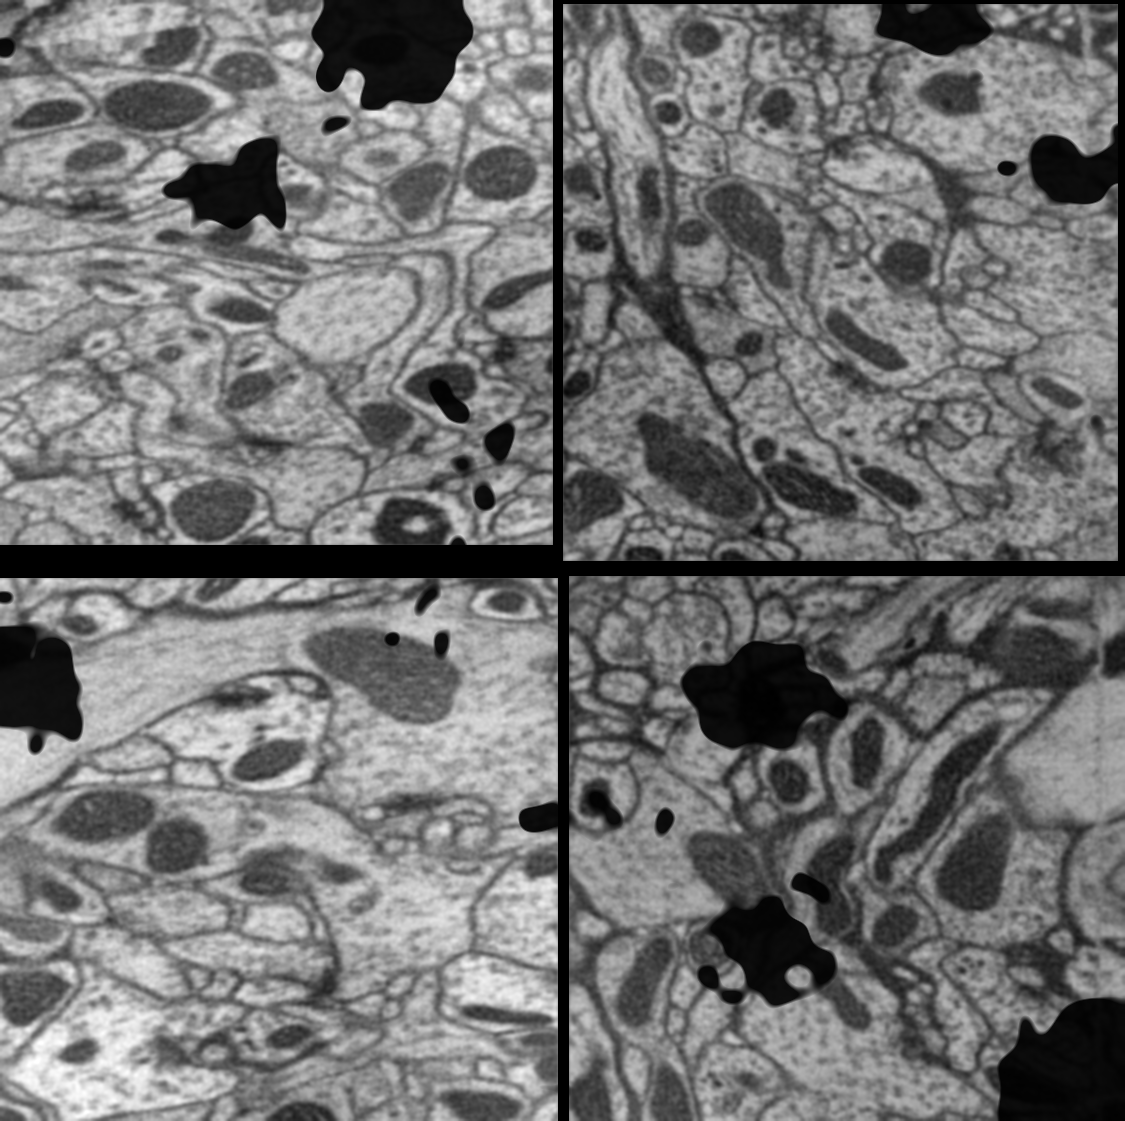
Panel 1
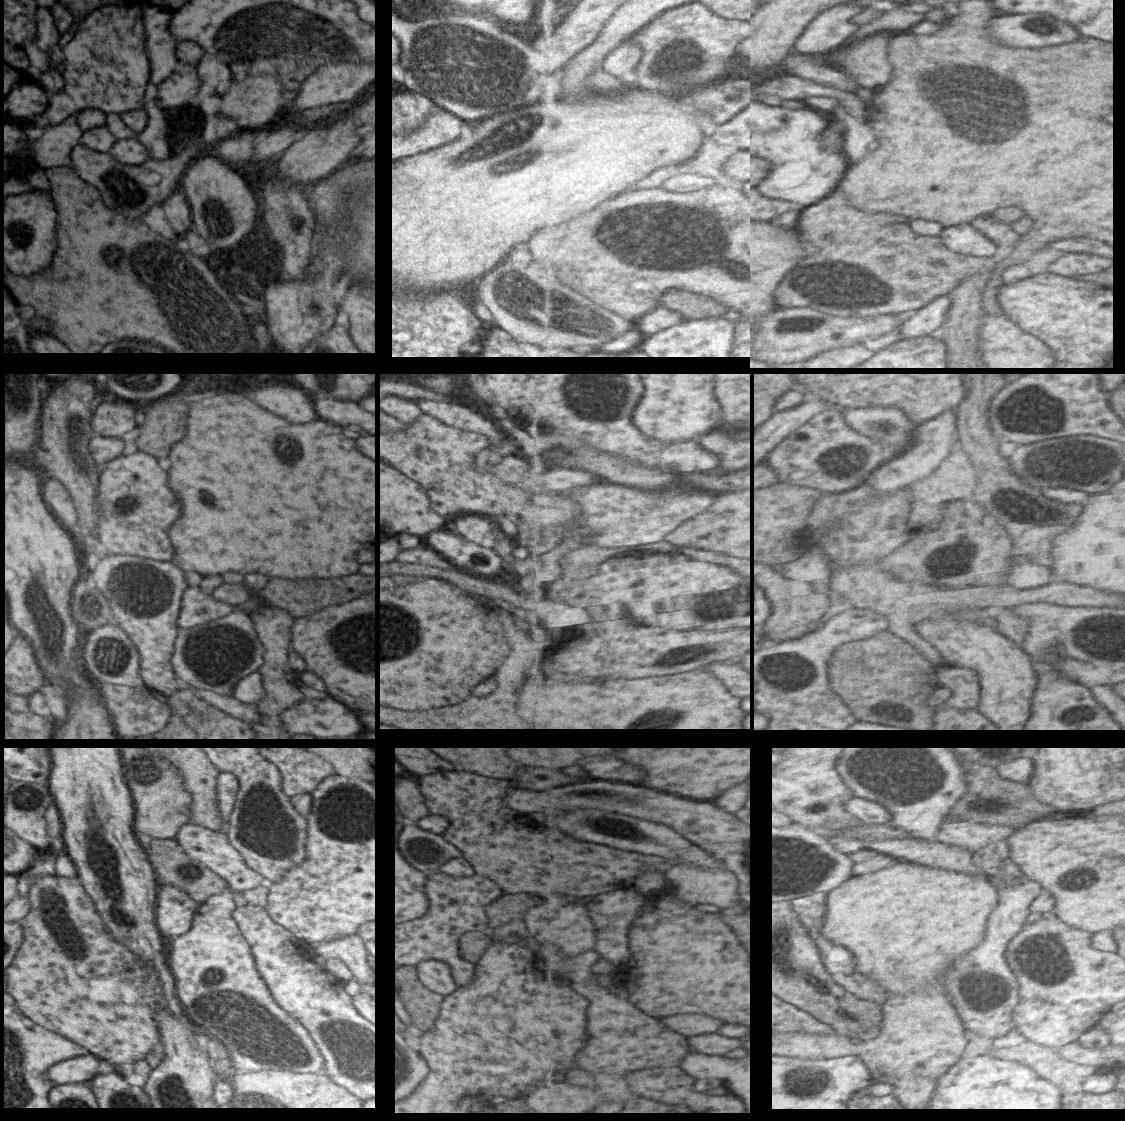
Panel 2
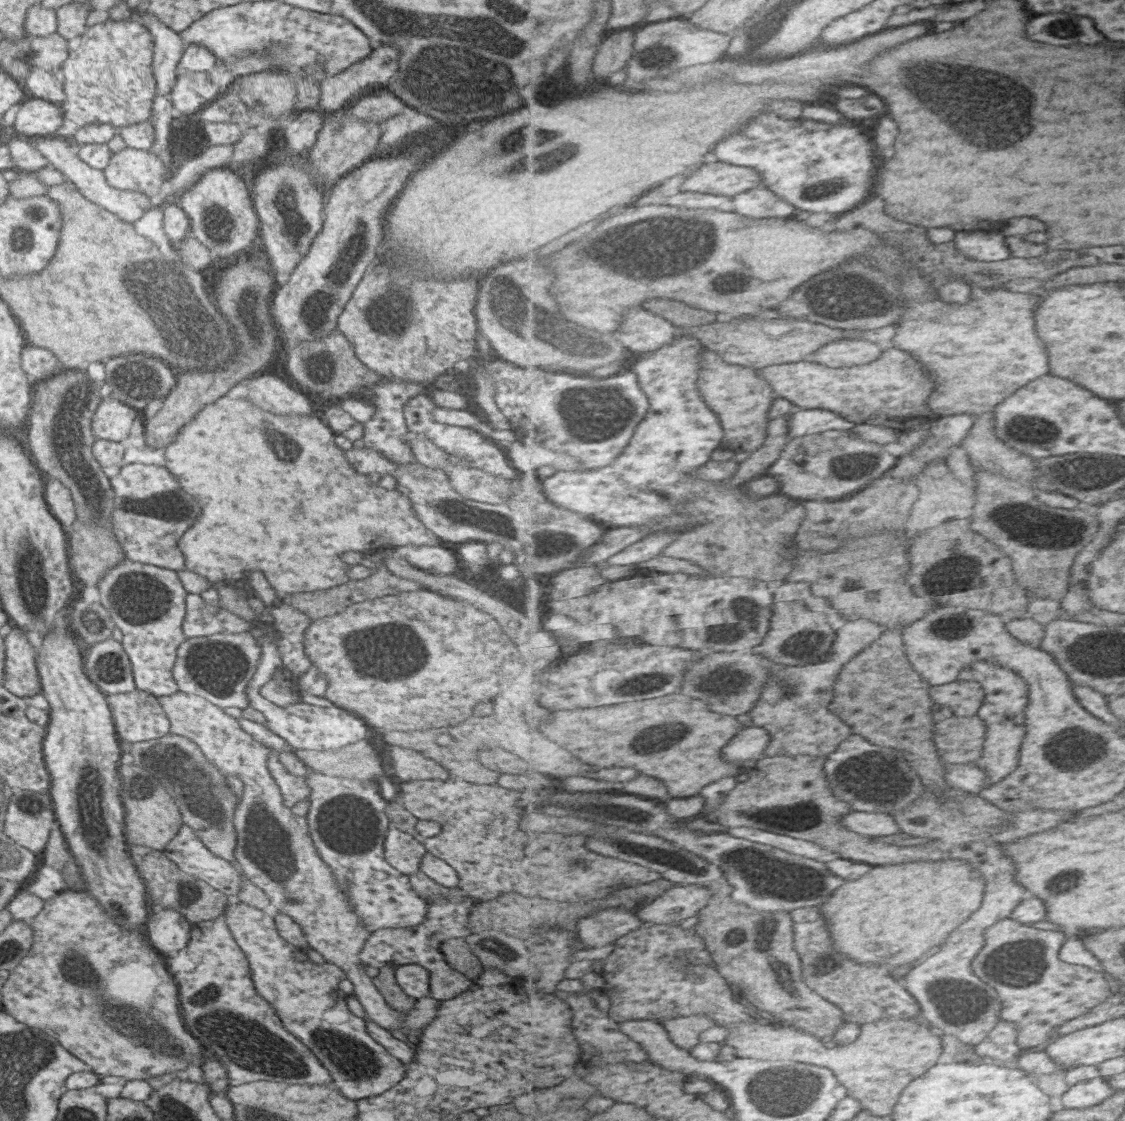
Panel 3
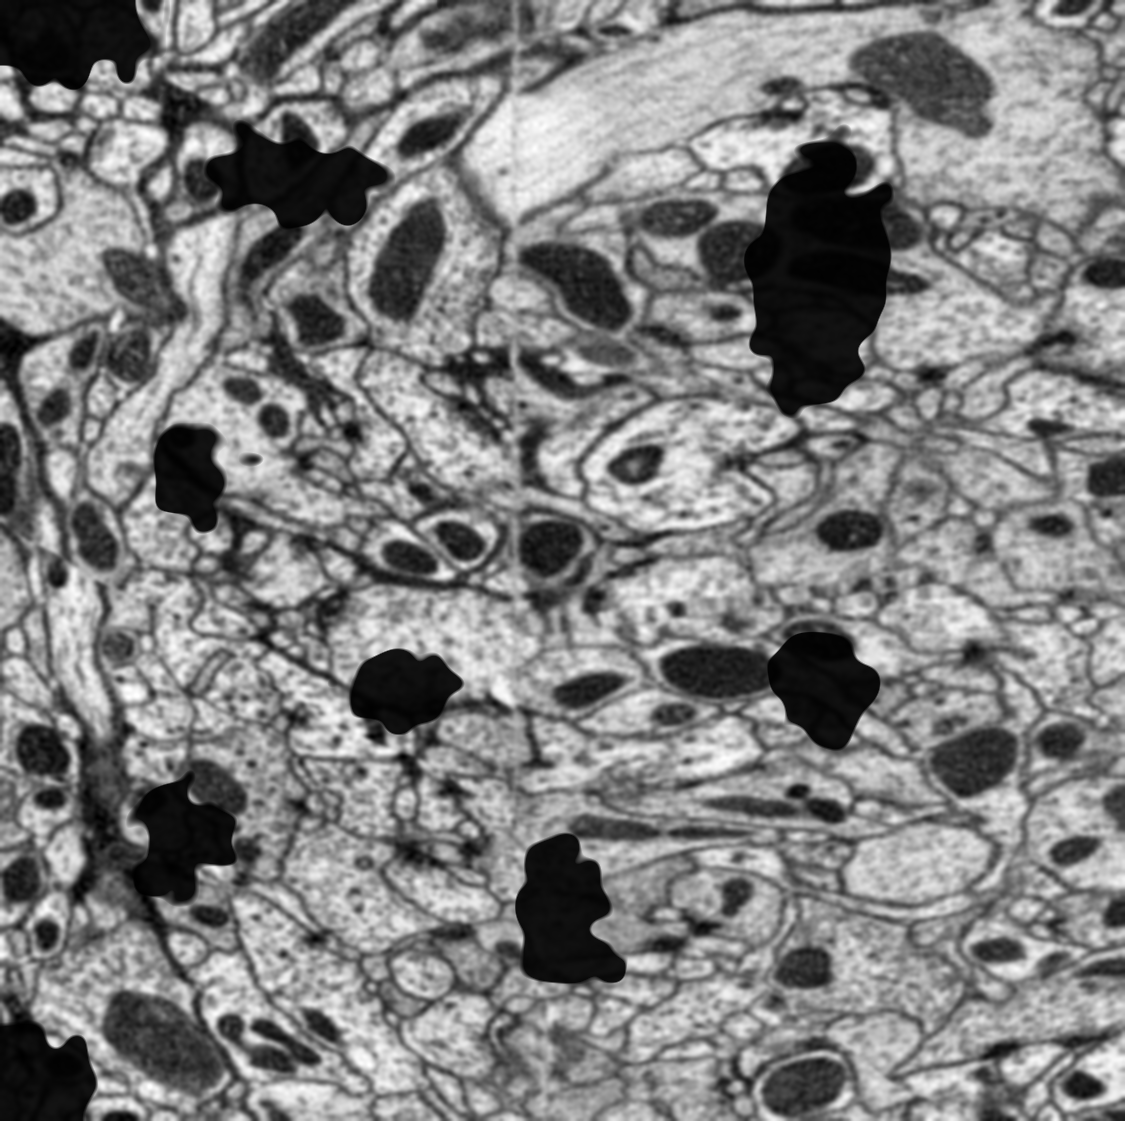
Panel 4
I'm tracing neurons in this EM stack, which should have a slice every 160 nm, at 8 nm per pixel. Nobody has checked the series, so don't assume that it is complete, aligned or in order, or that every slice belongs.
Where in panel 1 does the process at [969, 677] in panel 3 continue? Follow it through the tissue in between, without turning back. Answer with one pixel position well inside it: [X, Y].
[417, 200]

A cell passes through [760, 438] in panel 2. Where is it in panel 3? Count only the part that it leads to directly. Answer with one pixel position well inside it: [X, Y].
[806, 422]

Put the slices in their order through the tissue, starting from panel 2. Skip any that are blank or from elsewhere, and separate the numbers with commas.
2, 3, 1, 4

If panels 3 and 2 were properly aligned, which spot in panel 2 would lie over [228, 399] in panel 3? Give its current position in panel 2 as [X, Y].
[233, 390]

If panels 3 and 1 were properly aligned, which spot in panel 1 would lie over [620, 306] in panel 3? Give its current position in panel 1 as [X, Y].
[53, 883]

